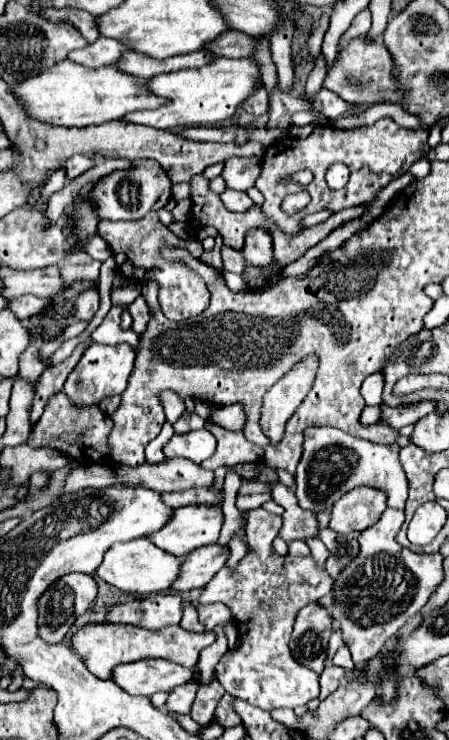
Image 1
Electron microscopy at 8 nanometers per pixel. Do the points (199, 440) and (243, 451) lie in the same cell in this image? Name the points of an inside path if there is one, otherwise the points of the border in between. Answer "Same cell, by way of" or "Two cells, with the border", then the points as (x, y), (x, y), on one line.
Two cells, with the border (200, 464), (202, 461), (212, 457), (217, 447), (216, 437), (205, 428)

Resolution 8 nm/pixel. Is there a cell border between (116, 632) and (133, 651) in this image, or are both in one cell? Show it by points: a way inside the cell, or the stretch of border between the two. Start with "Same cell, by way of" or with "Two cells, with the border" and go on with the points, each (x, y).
Same cell, by way of (125, 645)

